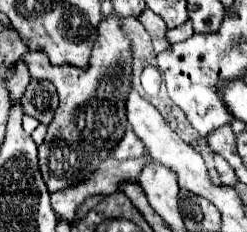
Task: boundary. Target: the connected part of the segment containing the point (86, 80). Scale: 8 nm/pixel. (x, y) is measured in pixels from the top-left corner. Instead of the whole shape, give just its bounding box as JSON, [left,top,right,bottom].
[24,18,132,192]

